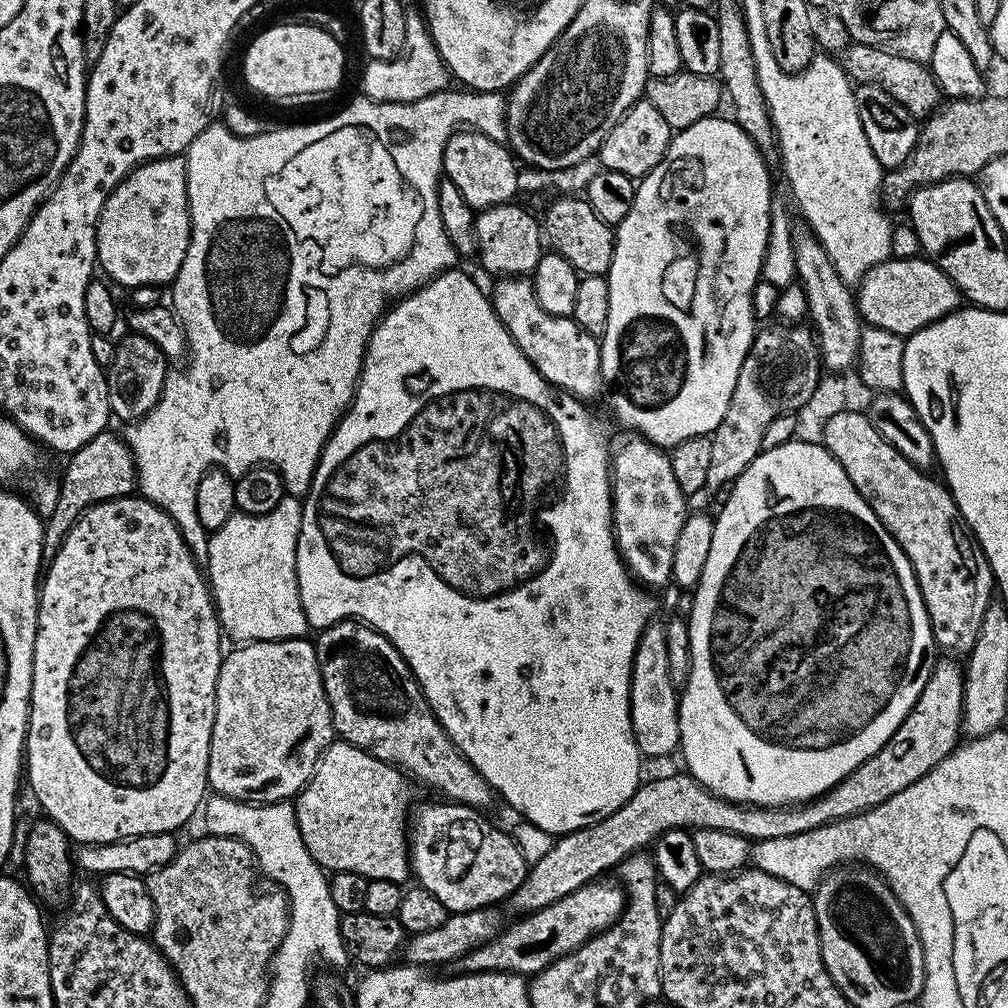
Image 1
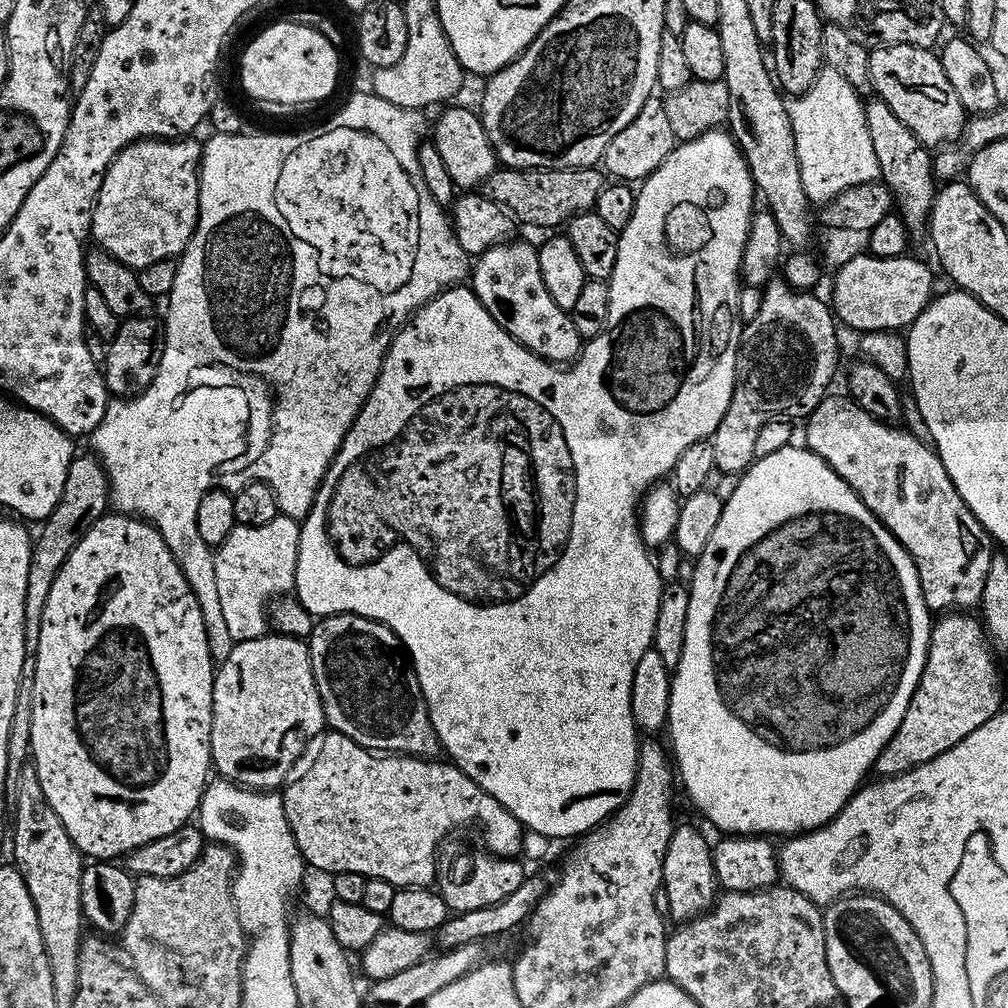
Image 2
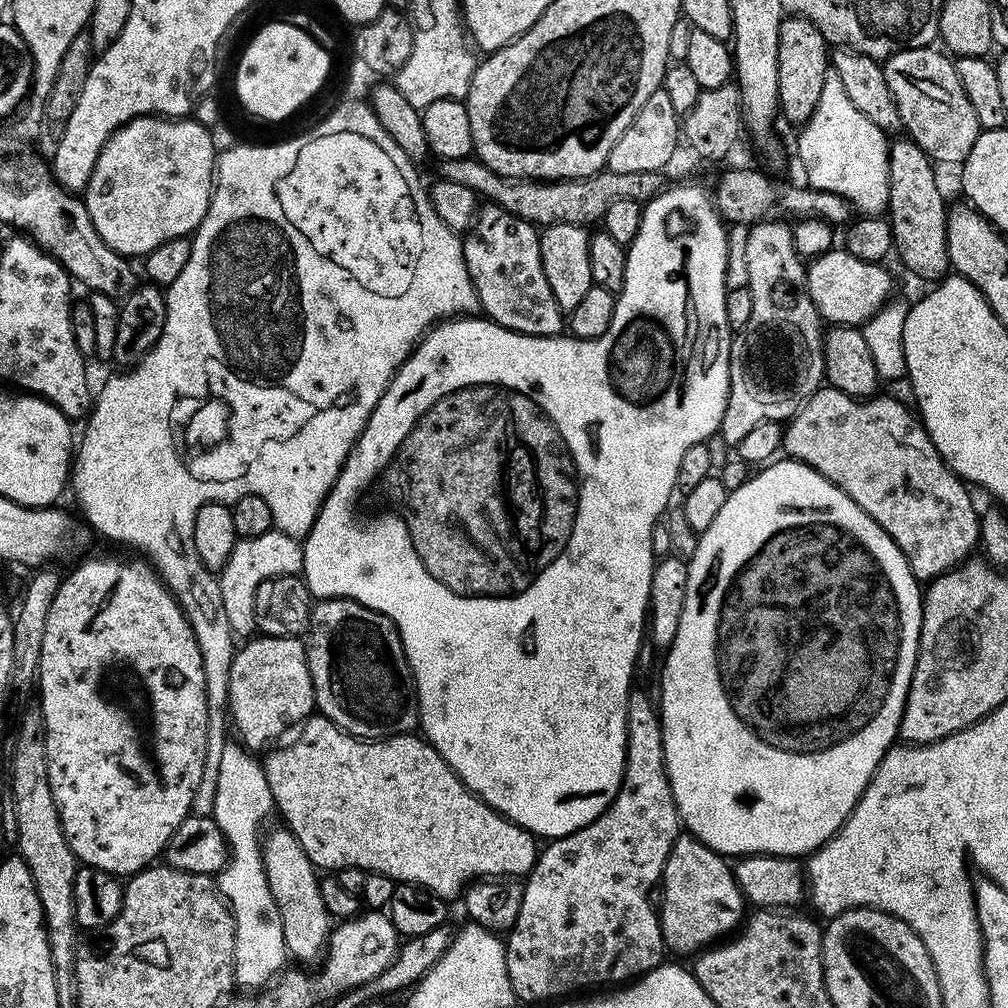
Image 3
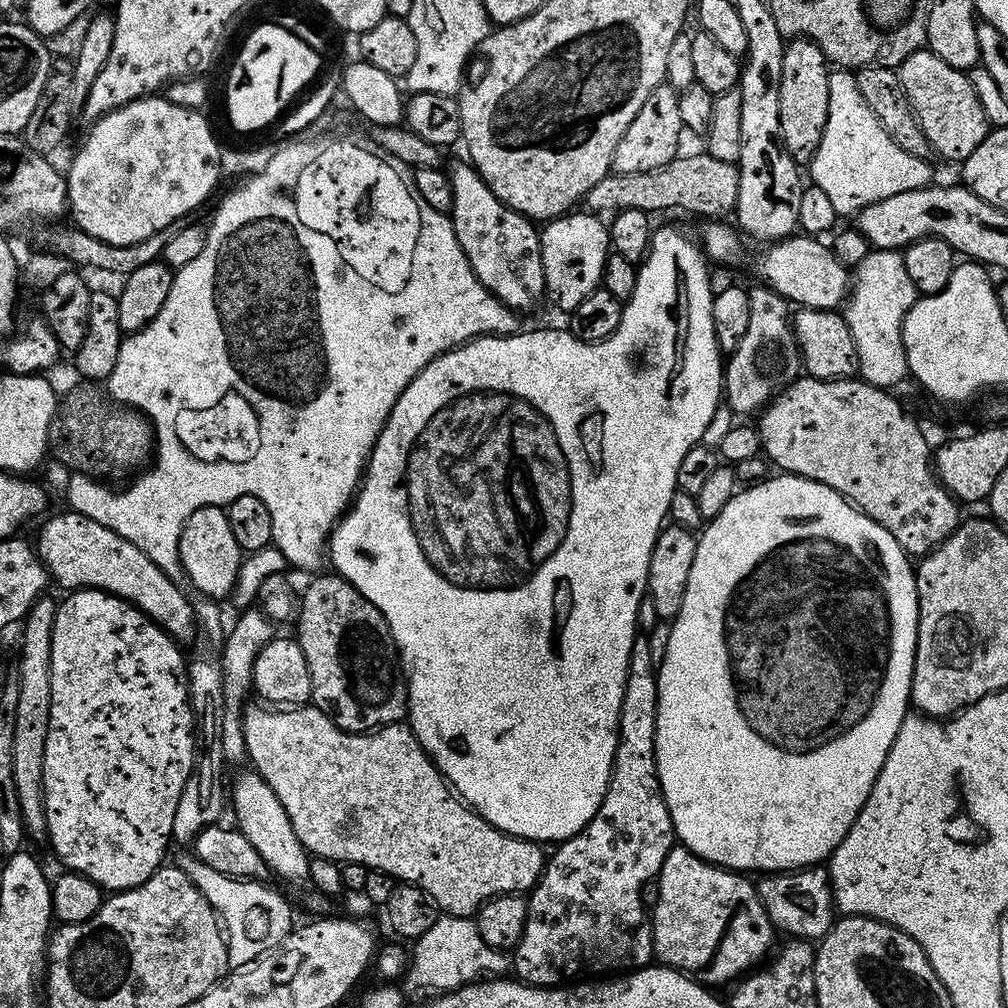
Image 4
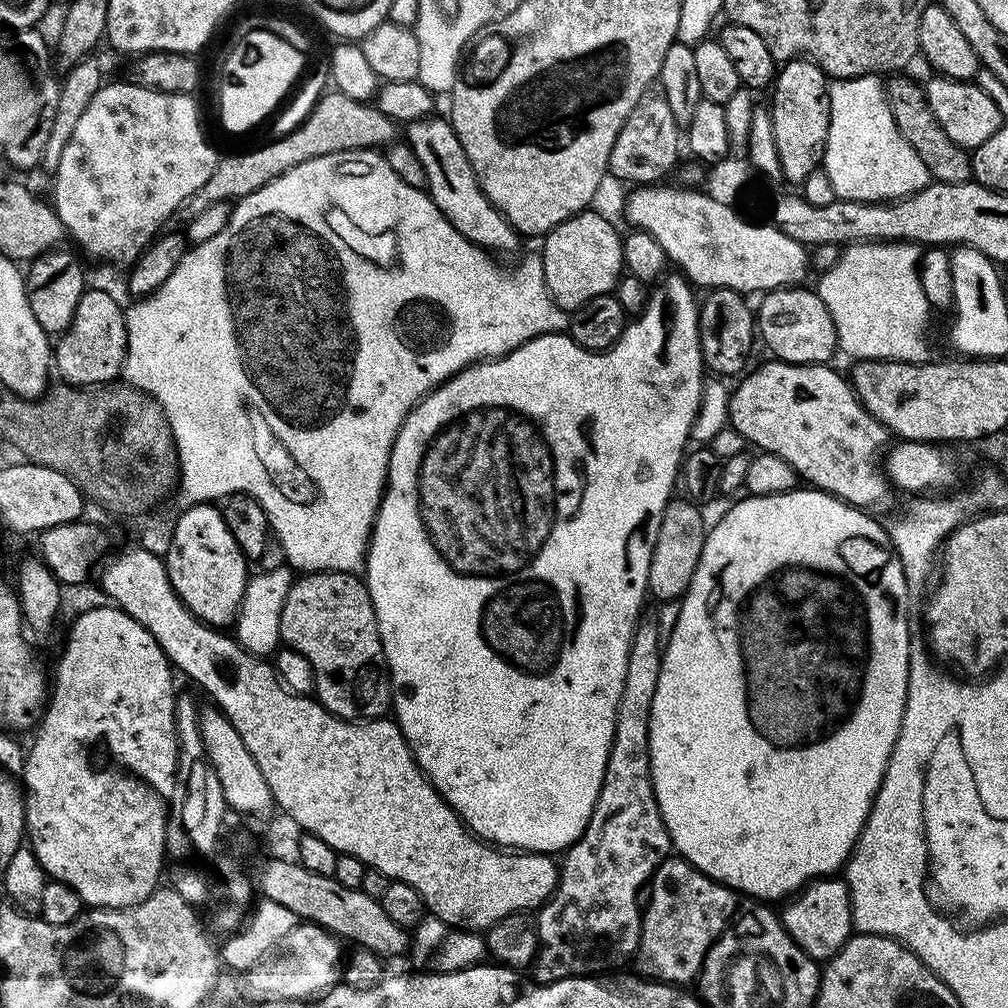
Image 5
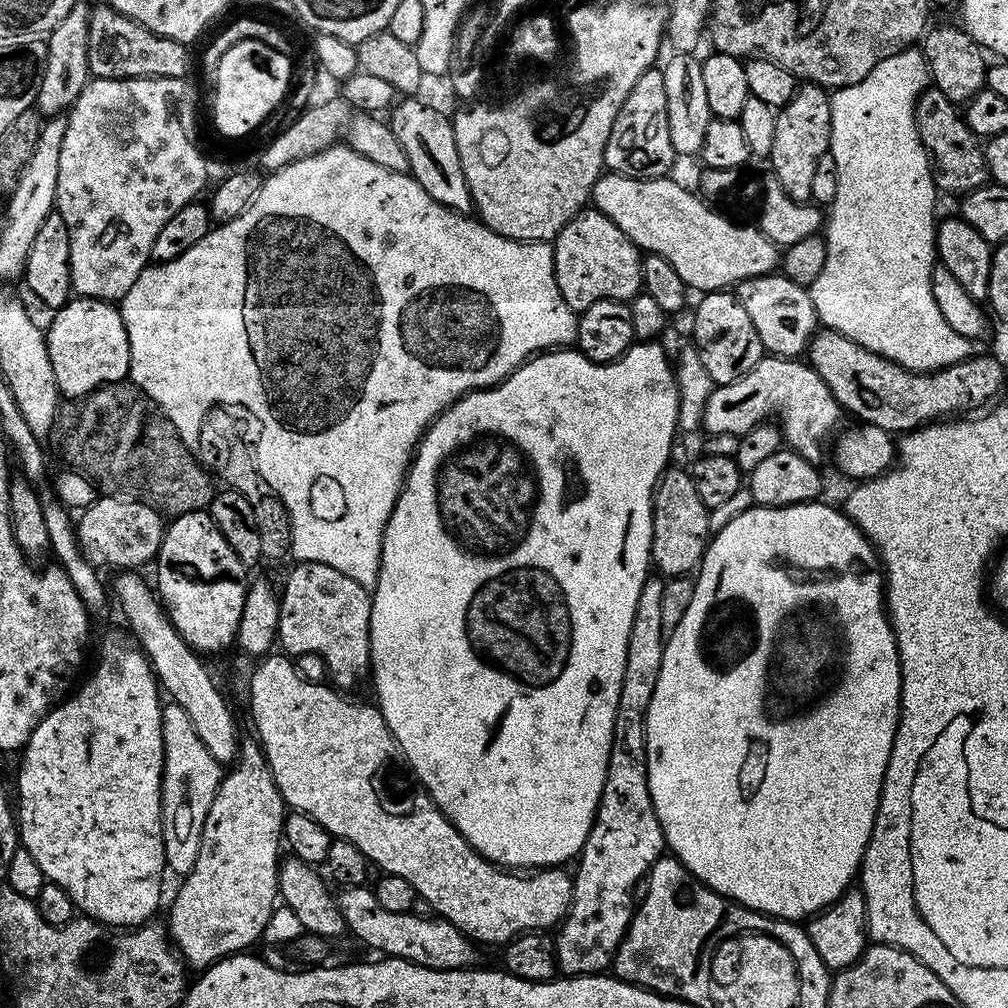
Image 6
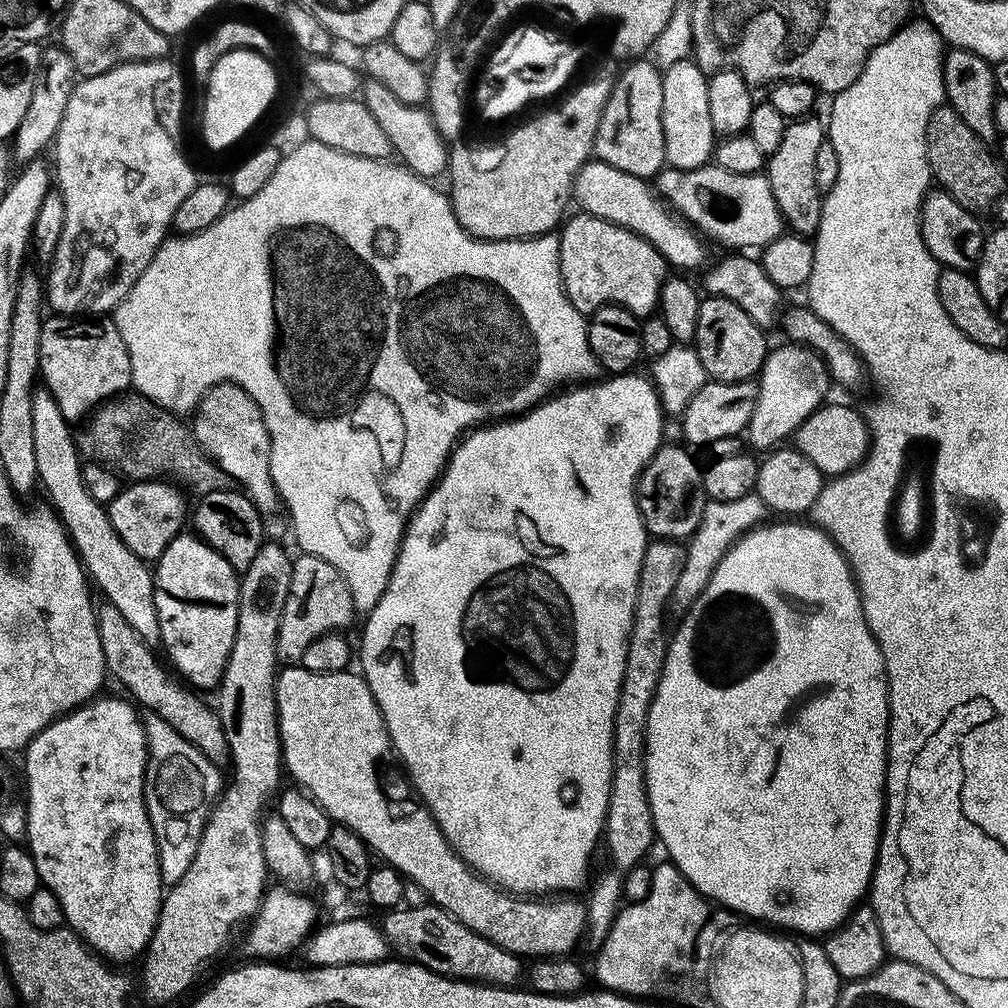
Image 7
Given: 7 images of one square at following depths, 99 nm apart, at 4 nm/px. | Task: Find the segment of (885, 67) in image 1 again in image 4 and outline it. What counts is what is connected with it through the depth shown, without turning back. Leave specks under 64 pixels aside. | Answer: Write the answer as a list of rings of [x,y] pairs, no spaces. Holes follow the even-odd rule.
[[[921,50],[901,62],[898,75],[902,90],[933,153],[937,152],[944,160],[963,162],[974,154],[974,150],[978,150],[978,146],[982,146],[990,125],[986,110],[982,110],[982,102],[978,102],[978,94],[974,94],[974,86],[970,86],[965,73],[946,66],[946,62],[933,52]]]

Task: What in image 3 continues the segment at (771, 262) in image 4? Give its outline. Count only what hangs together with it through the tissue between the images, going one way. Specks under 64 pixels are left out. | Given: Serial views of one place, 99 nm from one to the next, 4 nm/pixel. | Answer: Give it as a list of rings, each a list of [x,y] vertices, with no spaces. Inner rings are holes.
[[[834,246],[826,254],[815,257],[807,265],[808,293],[820,312],[821,321],[832,326],[863,326],[889,303],[892,292],[892,276],[883,263],[871,264],[854,258],[854,254]]]

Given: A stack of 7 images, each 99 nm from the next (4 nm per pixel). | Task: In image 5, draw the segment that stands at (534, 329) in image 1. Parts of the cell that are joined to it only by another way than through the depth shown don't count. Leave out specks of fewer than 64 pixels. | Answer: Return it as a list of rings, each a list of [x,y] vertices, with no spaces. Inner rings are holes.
[[[425,118],[415,120],[407,125],[407,144],[418,154],[418,162],[422,162],[422,170],[426,170],[426,189],[429,198],[438,206],[438,210],[471,244],[489,253],[521,251],[521,233],[512,227],[511,222],[498,211],[486,198],[470,162],[466,158],[466,150],[462,150],[462,142],[458,142],[458,134],[454,134],[451,123],[447,119],[434,120]]]

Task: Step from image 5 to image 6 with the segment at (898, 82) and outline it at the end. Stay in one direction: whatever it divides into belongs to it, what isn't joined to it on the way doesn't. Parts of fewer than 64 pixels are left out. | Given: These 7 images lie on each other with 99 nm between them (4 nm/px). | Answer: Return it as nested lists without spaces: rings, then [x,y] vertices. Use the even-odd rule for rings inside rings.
[[[934,86],[925,88],[916,100],[916,125],[928,161],[932,163],[932,177],[941,193],[953,192],[957,198],[976,192],[989,183],[988,163],[984,157],[985,145],[981,137],[972,133],[965,123],[961,109]]]

